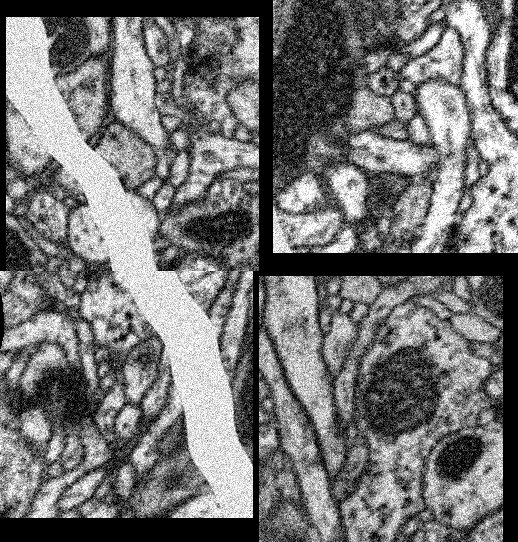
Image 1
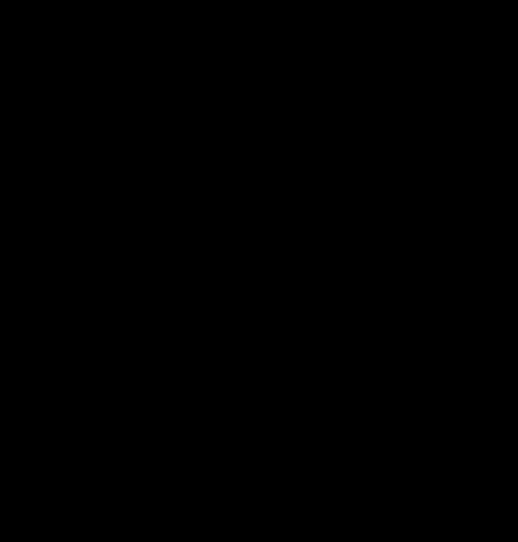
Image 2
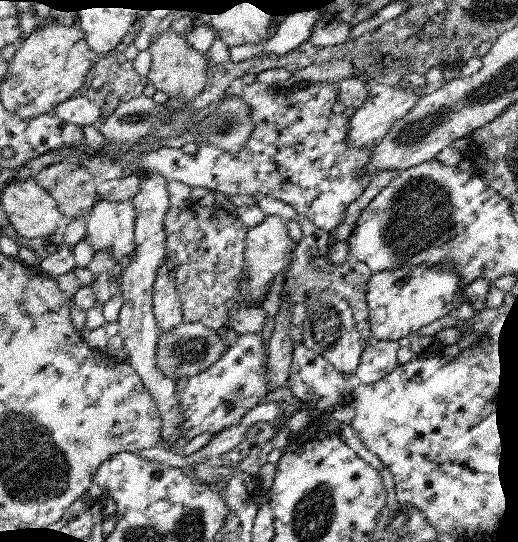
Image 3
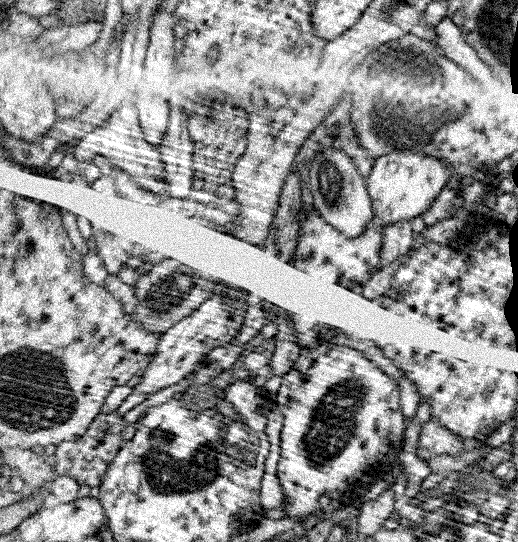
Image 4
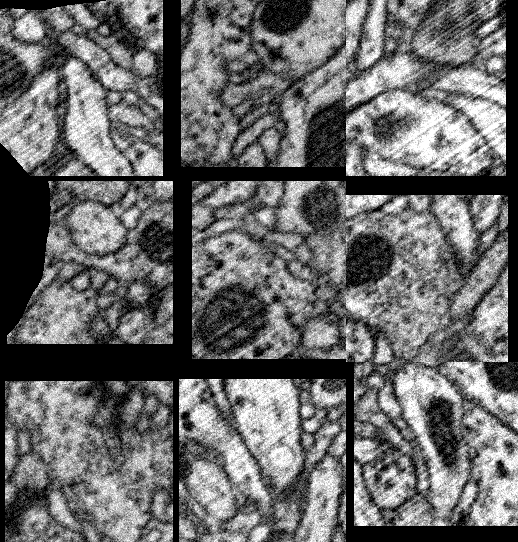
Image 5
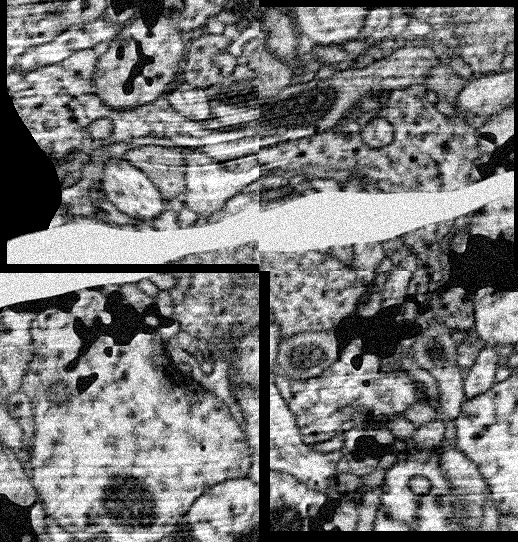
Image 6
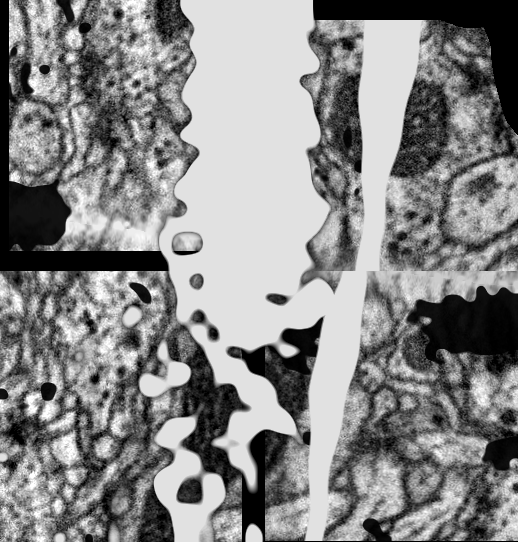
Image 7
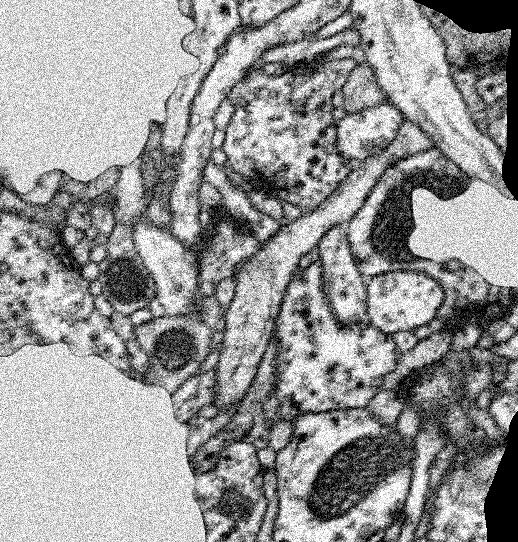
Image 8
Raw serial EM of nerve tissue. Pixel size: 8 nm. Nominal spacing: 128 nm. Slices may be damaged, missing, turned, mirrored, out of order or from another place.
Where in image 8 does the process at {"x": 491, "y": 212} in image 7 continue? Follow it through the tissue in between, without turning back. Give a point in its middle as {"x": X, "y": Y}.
{"x": 401, "y": 301}

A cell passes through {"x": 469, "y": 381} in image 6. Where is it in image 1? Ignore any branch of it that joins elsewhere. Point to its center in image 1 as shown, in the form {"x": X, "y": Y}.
{"x": 445, "y": 60}

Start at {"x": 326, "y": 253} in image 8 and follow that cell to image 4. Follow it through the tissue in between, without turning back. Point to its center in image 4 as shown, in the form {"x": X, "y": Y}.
{"x": 340, "y": 196}

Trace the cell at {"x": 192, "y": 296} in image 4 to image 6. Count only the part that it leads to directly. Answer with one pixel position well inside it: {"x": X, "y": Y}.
{"x": 306, "y": 356}

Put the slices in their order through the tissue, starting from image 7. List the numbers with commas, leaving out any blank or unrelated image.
7, 1, 5, 6, 3, 4, 8

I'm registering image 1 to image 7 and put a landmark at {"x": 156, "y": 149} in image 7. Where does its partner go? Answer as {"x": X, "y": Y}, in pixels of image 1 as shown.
{"x": 238, "y": 174}

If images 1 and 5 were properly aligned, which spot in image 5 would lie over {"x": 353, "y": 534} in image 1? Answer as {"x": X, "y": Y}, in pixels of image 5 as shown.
{"x": 187, "y": 87}

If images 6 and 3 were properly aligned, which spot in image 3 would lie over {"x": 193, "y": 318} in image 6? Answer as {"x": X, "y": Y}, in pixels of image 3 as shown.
{"x": 100, "y": 299}

